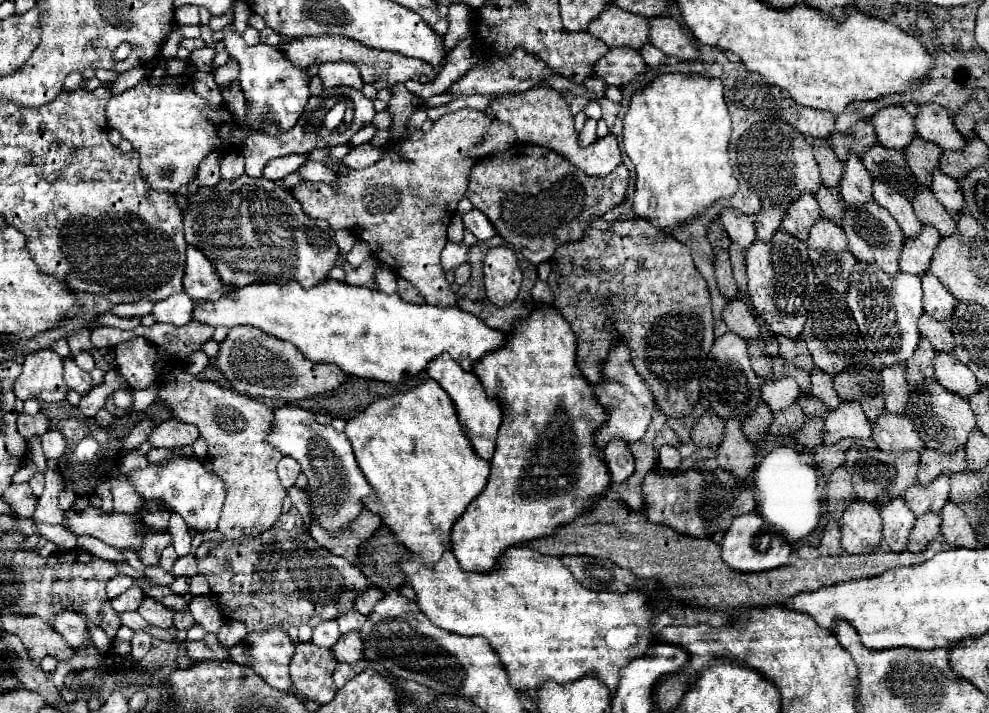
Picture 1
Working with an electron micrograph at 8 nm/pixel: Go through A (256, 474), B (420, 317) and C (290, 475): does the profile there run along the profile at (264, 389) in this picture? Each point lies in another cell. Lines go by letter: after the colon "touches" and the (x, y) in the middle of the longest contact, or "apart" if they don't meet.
A: touches (243, 393)
B: touches (291, 344)
C: apart

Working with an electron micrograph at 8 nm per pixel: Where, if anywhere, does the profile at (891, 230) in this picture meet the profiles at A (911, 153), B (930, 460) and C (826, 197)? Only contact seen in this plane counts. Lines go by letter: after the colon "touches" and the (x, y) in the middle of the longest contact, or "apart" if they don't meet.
A: apart
B: apart
C: touches (841, 215)

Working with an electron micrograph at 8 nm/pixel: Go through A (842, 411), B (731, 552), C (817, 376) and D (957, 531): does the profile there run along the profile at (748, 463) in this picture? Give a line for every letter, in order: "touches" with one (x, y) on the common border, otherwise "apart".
A: apart
B: apart
C: apart
D: apart

